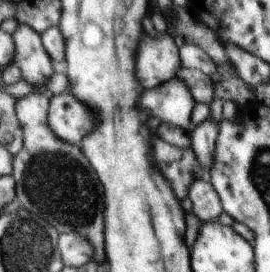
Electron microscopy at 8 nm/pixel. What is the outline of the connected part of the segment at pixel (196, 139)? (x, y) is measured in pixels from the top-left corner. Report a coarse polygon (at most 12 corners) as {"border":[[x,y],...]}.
{"border":[[210,117],[191,131],[191,147],[207,174],[214,163],[218,121]]}

